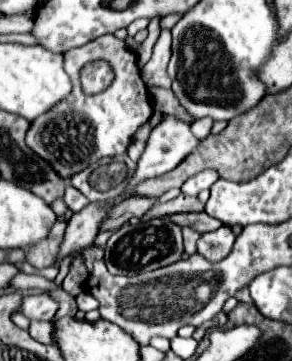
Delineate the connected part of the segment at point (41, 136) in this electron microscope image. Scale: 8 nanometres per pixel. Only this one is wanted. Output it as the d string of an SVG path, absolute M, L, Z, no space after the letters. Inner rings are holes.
M112 34L100 36L80 48L64 52L64 70L72 78L72 94L58 106L54 106L48 114L42 114L30 124L26 144L40 158L50 162L60 176L70 178L72 174L84 170L86 166L104 156L126 154L132 138L136 136L136 130L140 130L140 126L144 126L144 122L152 118L154 110L150 92L140 76L136 54L128 50L124 40L118 40ZM96 60L106 60L110 64L114 80L100 94L84 94L80 86L80 70L82 66Z

